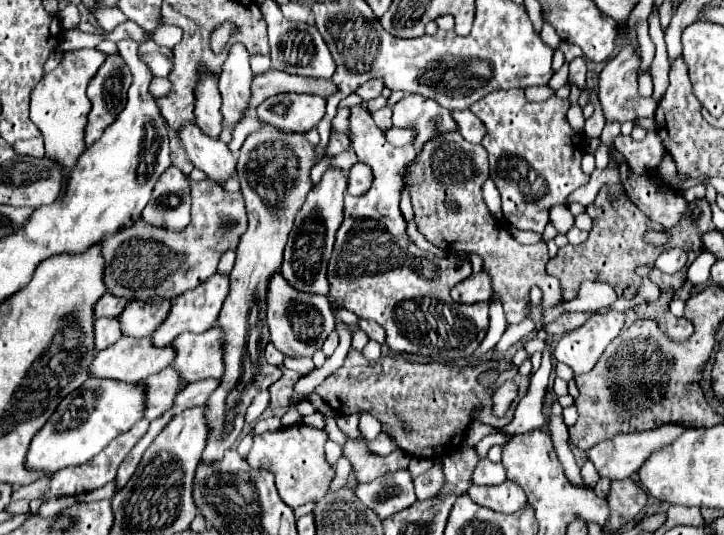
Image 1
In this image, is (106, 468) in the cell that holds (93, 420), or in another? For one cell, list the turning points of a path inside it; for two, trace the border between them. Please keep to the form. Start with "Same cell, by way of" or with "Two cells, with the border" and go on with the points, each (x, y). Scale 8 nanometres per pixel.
Two cells, with the border (85, 463), (96, 457), (100, 452), (103, 452), (103, 449), (106, 449), (107, 445), (110, 445), (111, 441), (114, 441), (115, 437), (118, 436)

